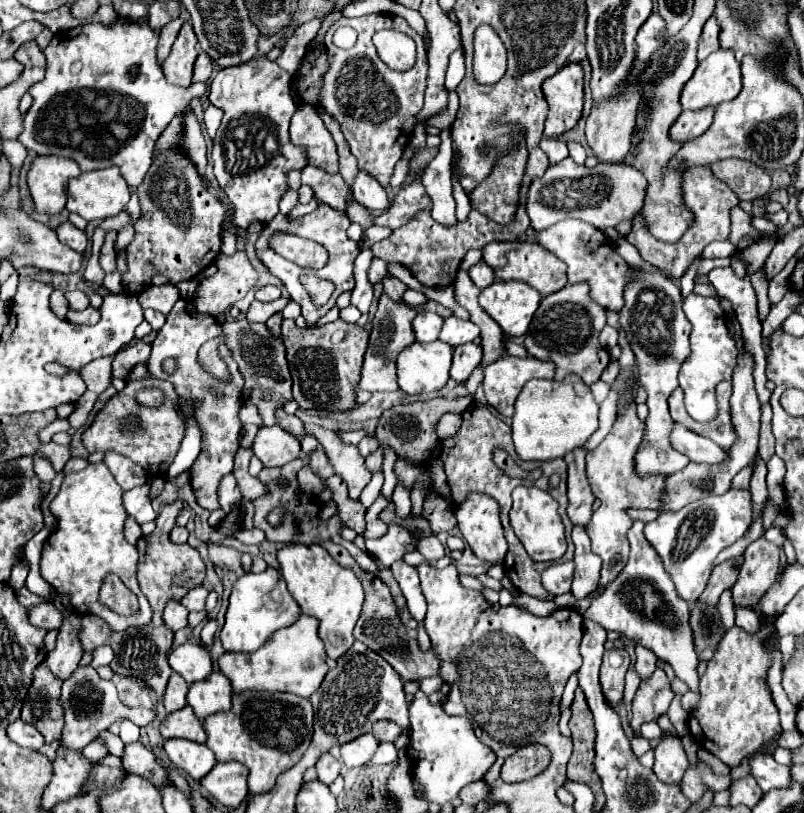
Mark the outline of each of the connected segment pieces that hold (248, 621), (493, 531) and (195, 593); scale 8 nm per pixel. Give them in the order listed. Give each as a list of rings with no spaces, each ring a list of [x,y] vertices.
[[[267,566],[267,570],[259,574],[247,572],[241,578],[237,578],[237,582],[233,584],[233,592],[229,596],[225,626],[221,630],[223,648],[227,652],[251,654],[259,650],[273,636],[273,632],[295,624],[299,616],[301,616],[301,608],[289,594],[287,584],[279,570]]]
[[[471,492],[463,504],[455,508],[457,526],[461,530],[461,536],[469,544],[475,556],[479,556],[485,562],[503,562],[503,556],[507,554],[507,542],[503,540],[503,528],[499,522],[499,504],[485,494]]]
[[[197,586],[193,590],[189,590],[183,598],[181,598],[181,604],[187,608],[187,610],[203,610],[205,608],[205,598],[207,598],[207,590],[203,586]]]

